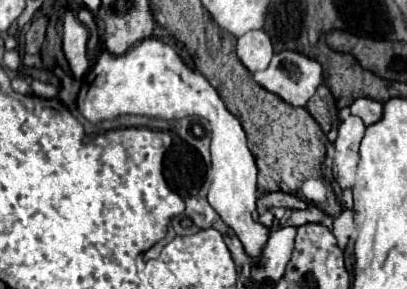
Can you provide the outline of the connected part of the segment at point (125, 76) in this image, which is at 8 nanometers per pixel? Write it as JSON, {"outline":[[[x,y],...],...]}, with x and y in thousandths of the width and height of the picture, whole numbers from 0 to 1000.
{"outline":[[[366,128],[342,142],[302,190],[273,190],[263,173],[251,176],[229,239],[209,260],[209,280],[189,329],[189,377],[224,426],[258,412],[273,419],[292,398],[366,398],[391,412],[509,412],[528,460],[528,522],[518,522],[523,626],[509,668],[509,696],[553,765],[553,779],[577,799],[617,910],[631,903],[641,848],[651,848],[651,834],[661,827],[661,785],[636,772],[636,737],[627,723],[631,578],[622,536],[612,529],[602,453],[582,405],[558,384],[523,294],[494,253],[464,239],[420,156]]]}

